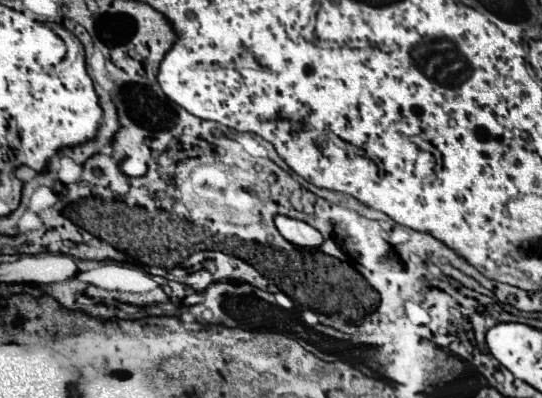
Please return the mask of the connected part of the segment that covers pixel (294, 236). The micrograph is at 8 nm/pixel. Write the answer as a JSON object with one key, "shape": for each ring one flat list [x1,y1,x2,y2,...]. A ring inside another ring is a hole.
{"shape":[[283,214,275,216,275,226,281,232,283,238,293,242,295,246,305,246,305,248,317,248,323,242,323,236,319,230,315,230,311,224,303,220,295,220]]}

